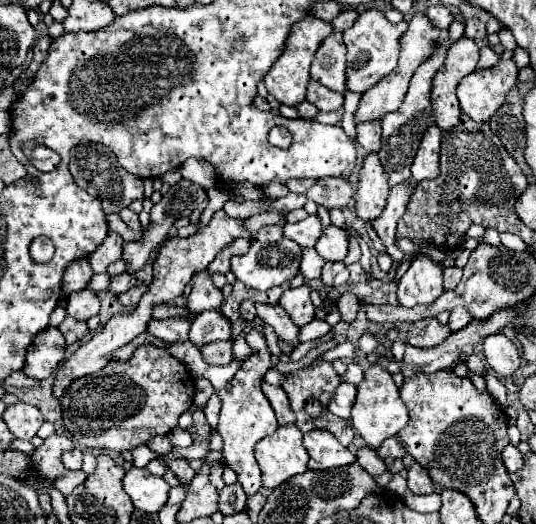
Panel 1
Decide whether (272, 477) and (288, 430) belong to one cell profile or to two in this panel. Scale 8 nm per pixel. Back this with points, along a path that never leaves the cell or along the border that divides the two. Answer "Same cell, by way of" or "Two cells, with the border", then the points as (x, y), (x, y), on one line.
Same cell, by way of (286, 449)

